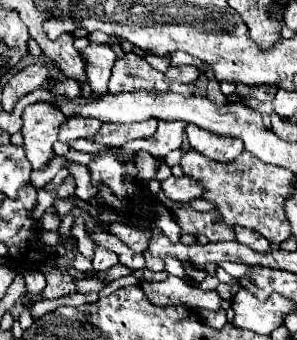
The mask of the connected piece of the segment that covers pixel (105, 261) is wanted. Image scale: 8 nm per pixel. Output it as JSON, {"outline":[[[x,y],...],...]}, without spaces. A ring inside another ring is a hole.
{"outline":[[[96,247],[94,249],[94,259],[92,259],[92,267],[94,271],[108,271],[110,267],[114,267],[118,263],[118,255],[104,249],[104,247]]]}

